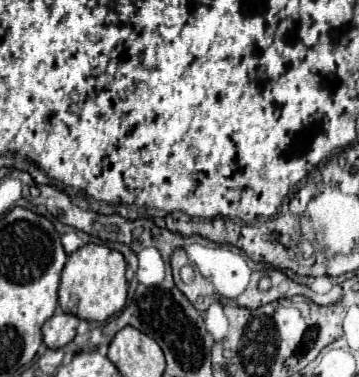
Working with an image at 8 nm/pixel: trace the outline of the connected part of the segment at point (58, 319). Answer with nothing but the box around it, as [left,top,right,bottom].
[42,312,80,348]

